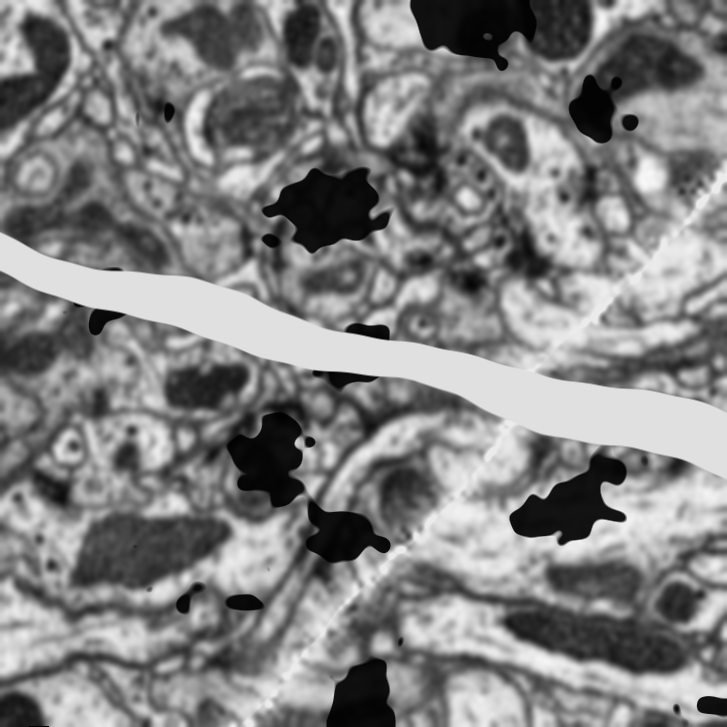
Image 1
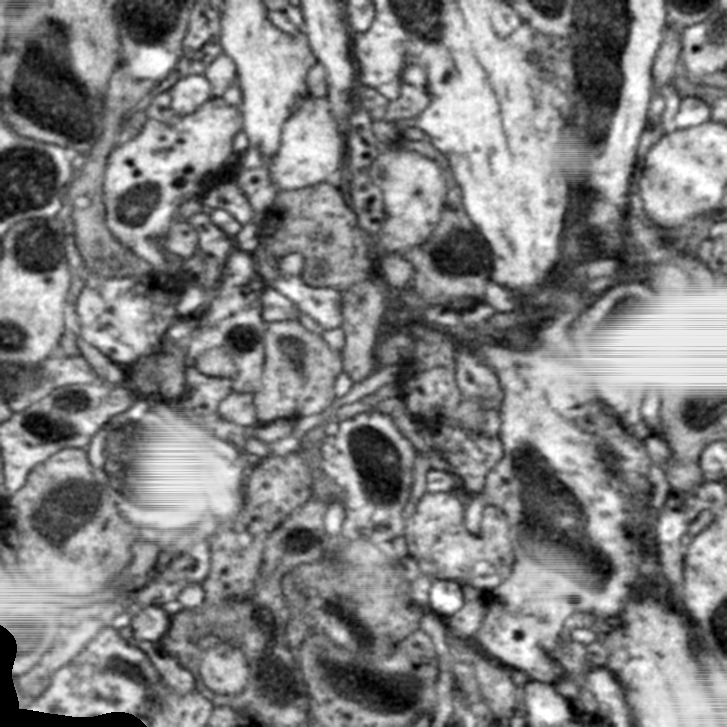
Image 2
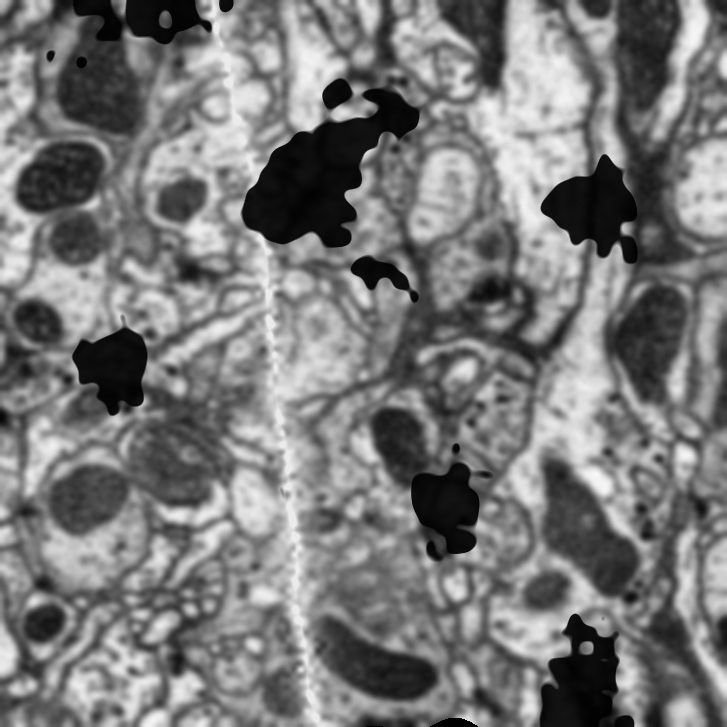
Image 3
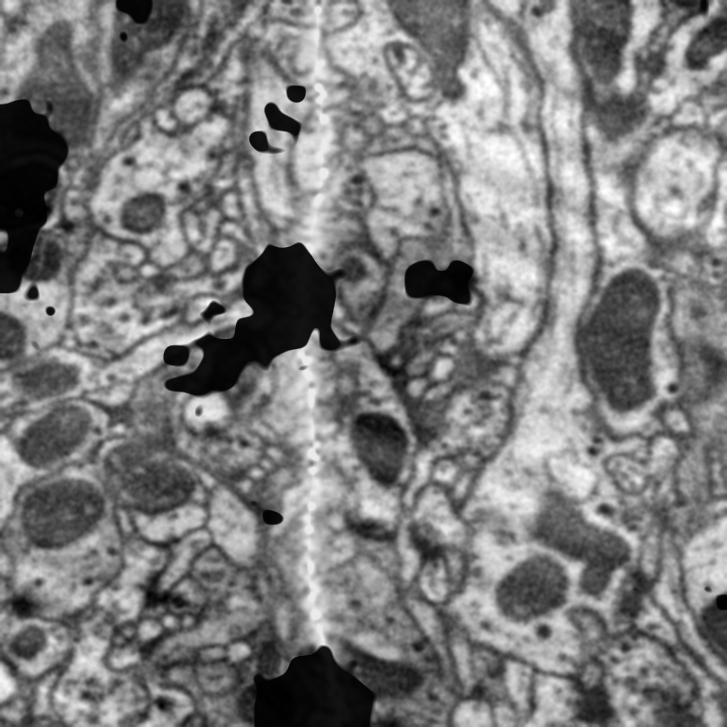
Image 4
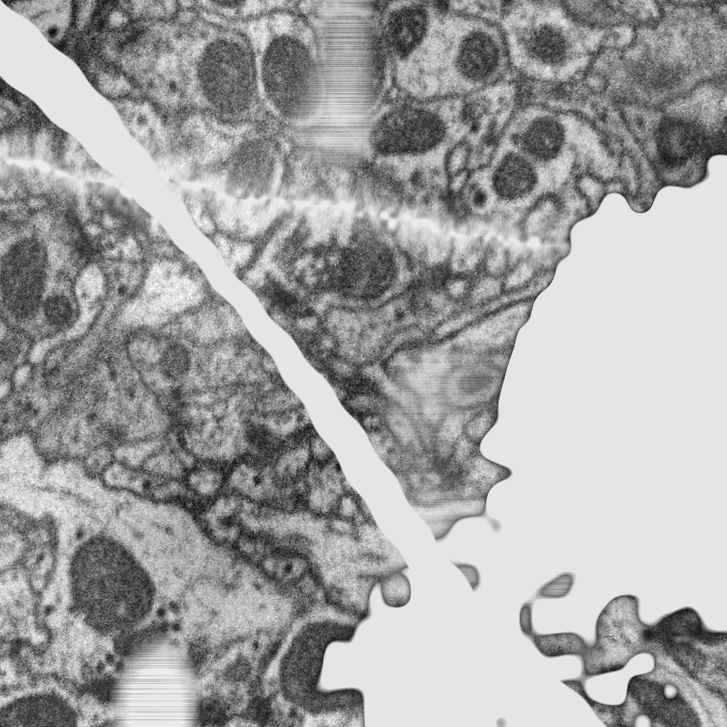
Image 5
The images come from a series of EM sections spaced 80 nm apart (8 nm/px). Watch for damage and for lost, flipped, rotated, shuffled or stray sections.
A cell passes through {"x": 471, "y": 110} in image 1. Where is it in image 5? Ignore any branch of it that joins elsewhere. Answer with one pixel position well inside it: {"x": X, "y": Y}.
{"x": 539, "y": 155}

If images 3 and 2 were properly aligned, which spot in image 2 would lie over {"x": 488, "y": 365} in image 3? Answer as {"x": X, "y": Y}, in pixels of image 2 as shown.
{"x": 461, "y": 375}

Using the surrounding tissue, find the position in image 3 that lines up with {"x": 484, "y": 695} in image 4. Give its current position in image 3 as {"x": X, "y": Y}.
{"x": 493, "y": 696}

